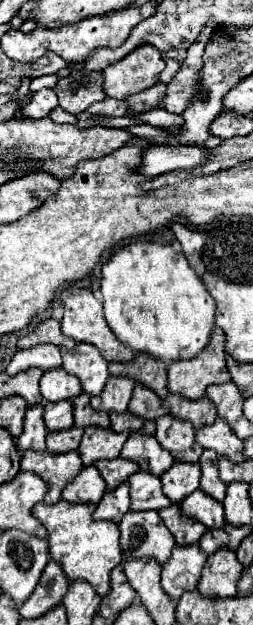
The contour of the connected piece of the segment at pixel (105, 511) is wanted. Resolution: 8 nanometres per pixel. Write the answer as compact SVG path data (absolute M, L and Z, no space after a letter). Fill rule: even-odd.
M122 483L116 491L104 493L104 499L100 499L98 509L94 511L94 519L110 519L114 523L120 523L128 509L130 509L128 483Z

